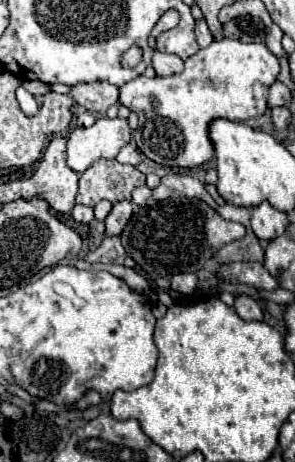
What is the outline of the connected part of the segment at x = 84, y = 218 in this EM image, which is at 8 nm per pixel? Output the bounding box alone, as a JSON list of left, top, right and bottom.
[71,204,93,224]

